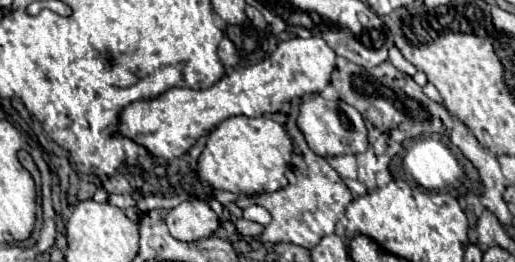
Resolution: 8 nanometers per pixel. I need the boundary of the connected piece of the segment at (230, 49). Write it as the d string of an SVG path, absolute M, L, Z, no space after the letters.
M222 38L220 46L218 46L218 56L220 56L220 62L228 68L234 68L238 64L238 52L236 52L236 46L228 40L228 38Z

